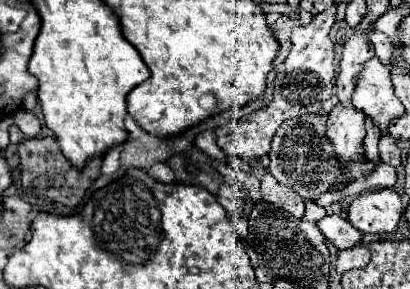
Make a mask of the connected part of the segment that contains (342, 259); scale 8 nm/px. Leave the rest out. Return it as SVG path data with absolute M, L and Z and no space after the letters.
M365 245L357 247L357 249L347 249L347 251L339 251L337 257L337 271L345 273L349 269L359 269L365 267L369 263L369 249Z

